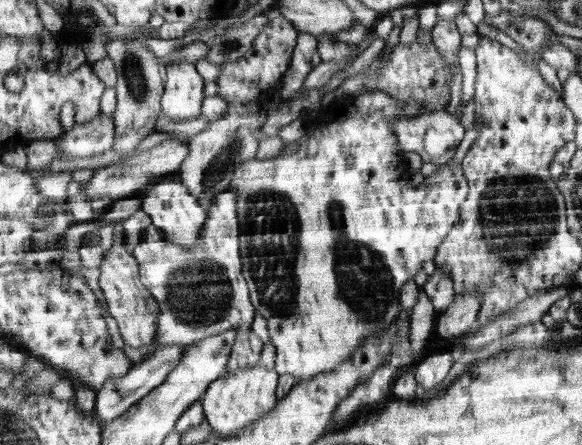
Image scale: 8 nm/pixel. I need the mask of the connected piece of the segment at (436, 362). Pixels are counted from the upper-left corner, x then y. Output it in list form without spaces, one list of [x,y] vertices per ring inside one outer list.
[[[447,352],[430,353],[423,360],[417,362],[415,369],[416,386],[420,390],[431,390],[431,388],[439,386],[447,378],[447,374],[454,364],[455,358]]]

